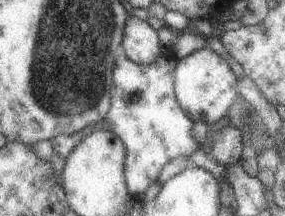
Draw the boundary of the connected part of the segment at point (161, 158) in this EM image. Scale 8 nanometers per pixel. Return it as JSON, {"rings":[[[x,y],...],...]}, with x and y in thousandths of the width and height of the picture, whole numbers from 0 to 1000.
{"rings":[[[414,245],[396,278],[389,403],[382,417],[386,472],[361,551],[326,579],[298,583],[249,625],[196,625],[172,639],[186,704],[204,713],[204,722],[232,731],[260,676],[267,676],[267,662],[305,620],[344,597],[382,602],[428,653],[439,685],[432,810],[442,880],[463,917],[495,921],[512,866],[547,838],[547,819],[575,759],[596,750],[604,731],[618,731],[618,722],[663,722],[670,704],[702,681],[695,648],[667,625],[677,556],[667,556],[667,542],[653,537],[653,523],[628,495],[607,431],[611,310],[614,282],[582,278],[568,250],[554,255],[533,292],[495,301],[449,278],[435,255]]]}

